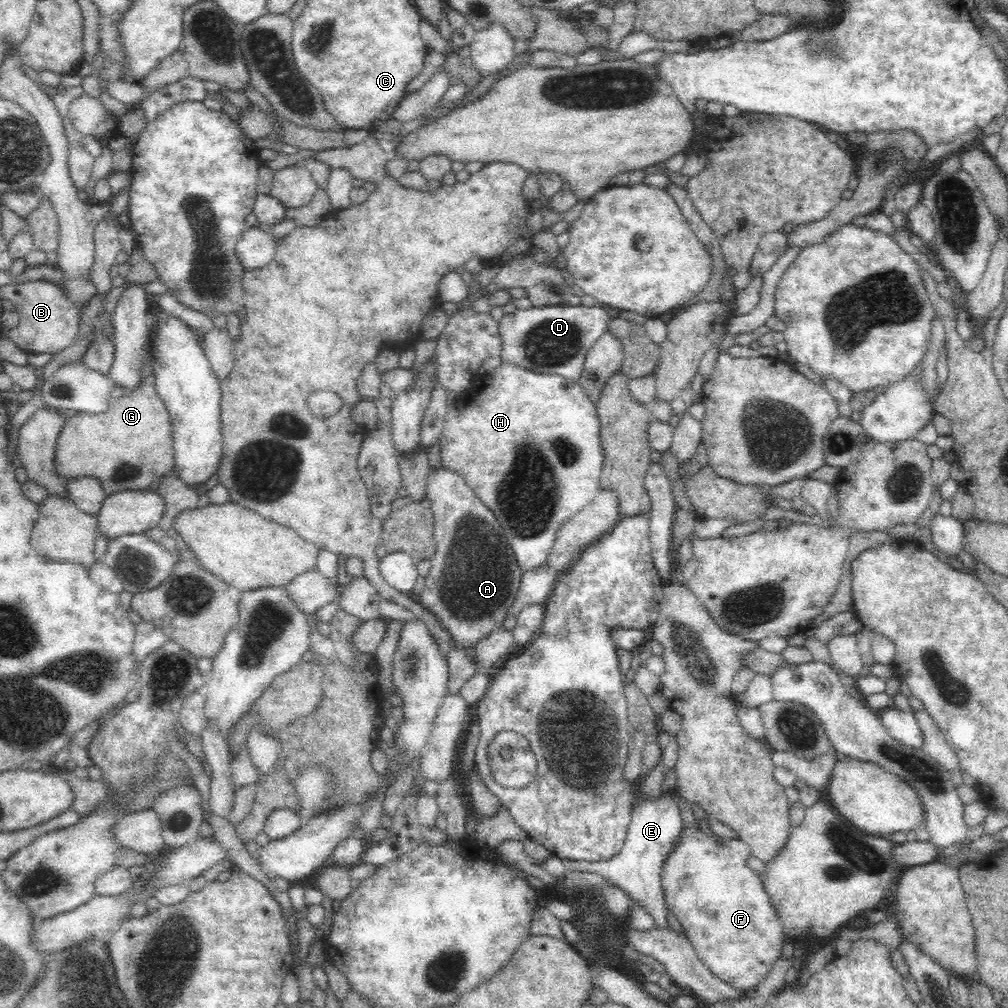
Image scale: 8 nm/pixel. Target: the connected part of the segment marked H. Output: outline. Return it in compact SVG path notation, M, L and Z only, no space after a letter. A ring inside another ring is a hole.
M502 363L497 366L492 373L478 376L478 383L470 386L468 390L462 392L456 401L449 405L446 416L444 417L444 426L440 435L440 458L441 466L446 467L452 472L464 478L472 491L484 502L487 508L492 510L495 518L506 533L507 541L512 546L516 561L522 572L534 570L542 566L548 560L550 552L556 540L556 532L562 524L572 519L572 516L580 513L584 506L588 505L600 490L600 476L603 467L604 455L600 444L599 418L597 415L597 405L592 402L582 387L577 383L560 375L549 375L534 372L516 363Z

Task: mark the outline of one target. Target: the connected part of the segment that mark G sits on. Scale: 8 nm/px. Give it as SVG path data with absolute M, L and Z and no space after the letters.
M147 338L145 350L141 383L135 389L126 389L113 382L106 412L77 412L66 418L54 456L56 473L62 480L92 476L100 480L104 491L110 495L149 489L155 486L157 479L170 473L175 459L172 425L168 409L154 388L152 339Z

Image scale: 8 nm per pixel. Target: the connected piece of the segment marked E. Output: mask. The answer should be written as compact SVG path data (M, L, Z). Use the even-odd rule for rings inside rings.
M663 793L659 798L643 798L636 802L631 812L631 821L627 828L621 851L610 860L603 861L581 861L563 859L566 870L576 872L592 872L599 874L609 883L615 884L628 893L631 900L640 903L652 917L658 928L668 927L666 921L666 906L664 895L662 895L662 883L660 882L660 870L664 866L664 858L668 858L668 852L680 842L684 824L680 817L678 805L670 794Z

